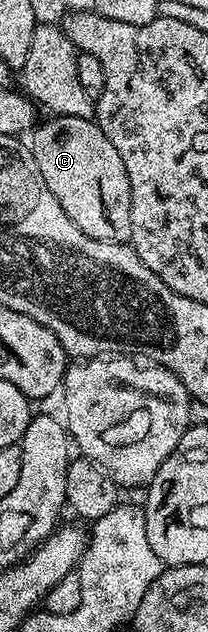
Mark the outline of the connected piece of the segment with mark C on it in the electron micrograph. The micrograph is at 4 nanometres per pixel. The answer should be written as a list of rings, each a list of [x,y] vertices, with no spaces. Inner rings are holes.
[[[60,114],[47,119],[33,131],[32,149],[36,168],[40,168],[48,192],[56,196],[68,220],[84,236],[101,242],[129,243],[132,236],[130,181],[120,152],[116,152],[112,140],[104,136],[94,118]]]

